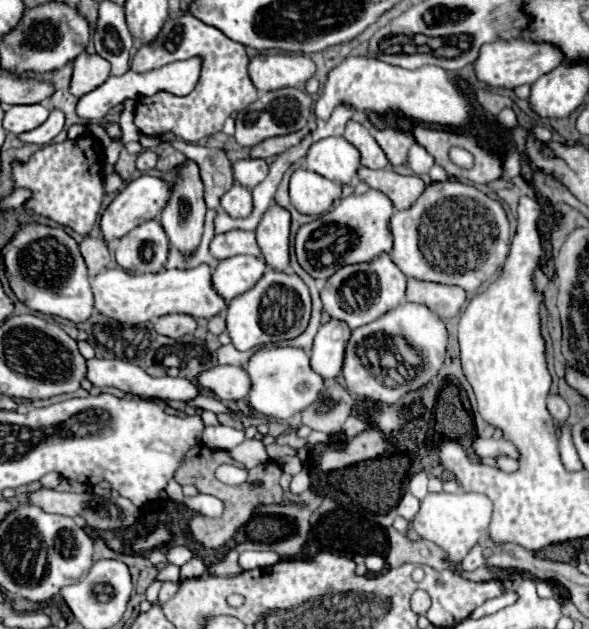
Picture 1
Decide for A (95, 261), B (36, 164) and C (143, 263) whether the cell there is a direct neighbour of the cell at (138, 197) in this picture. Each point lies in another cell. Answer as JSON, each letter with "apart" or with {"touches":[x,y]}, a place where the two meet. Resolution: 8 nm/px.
{"A":{"touches":[104,239]},"B":{"touches":[100,213]},"C":{"touches":[135,227]}}

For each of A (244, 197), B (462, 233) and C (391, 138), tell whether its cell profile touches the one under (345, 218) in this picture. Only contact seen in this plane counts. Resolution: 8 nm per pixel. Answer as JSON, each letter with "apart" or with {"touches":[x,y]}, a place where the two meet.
{"A":"apart","B":{"touches":[391,232]},"C":"apart"}

